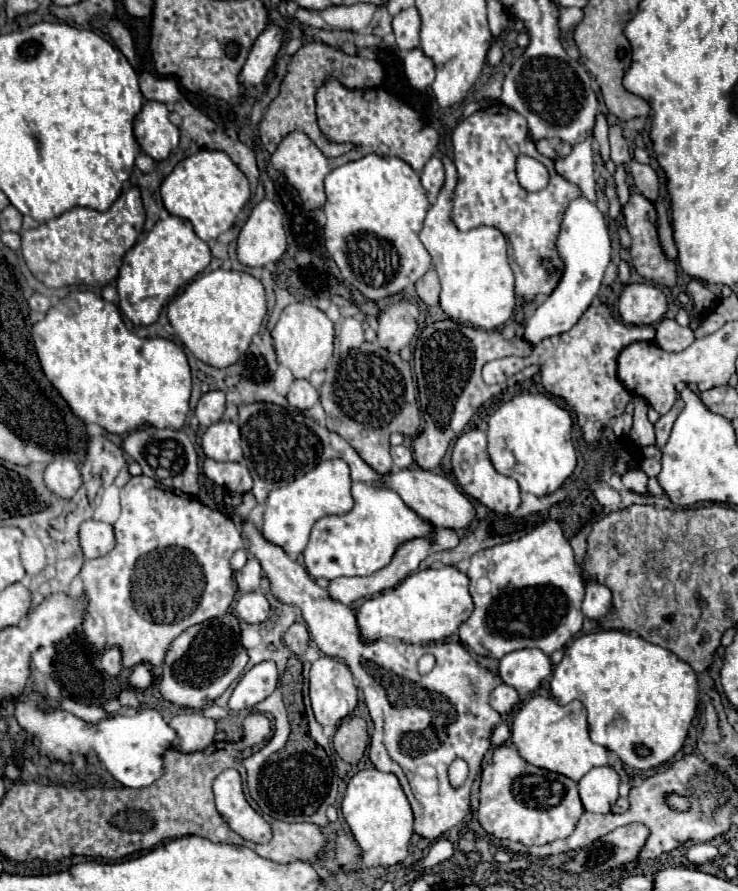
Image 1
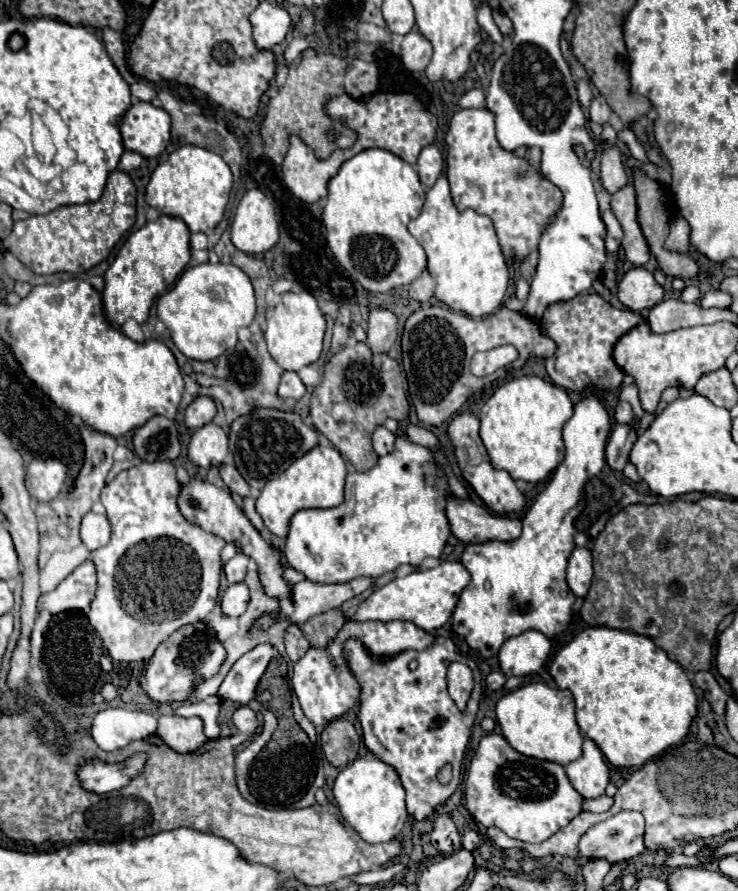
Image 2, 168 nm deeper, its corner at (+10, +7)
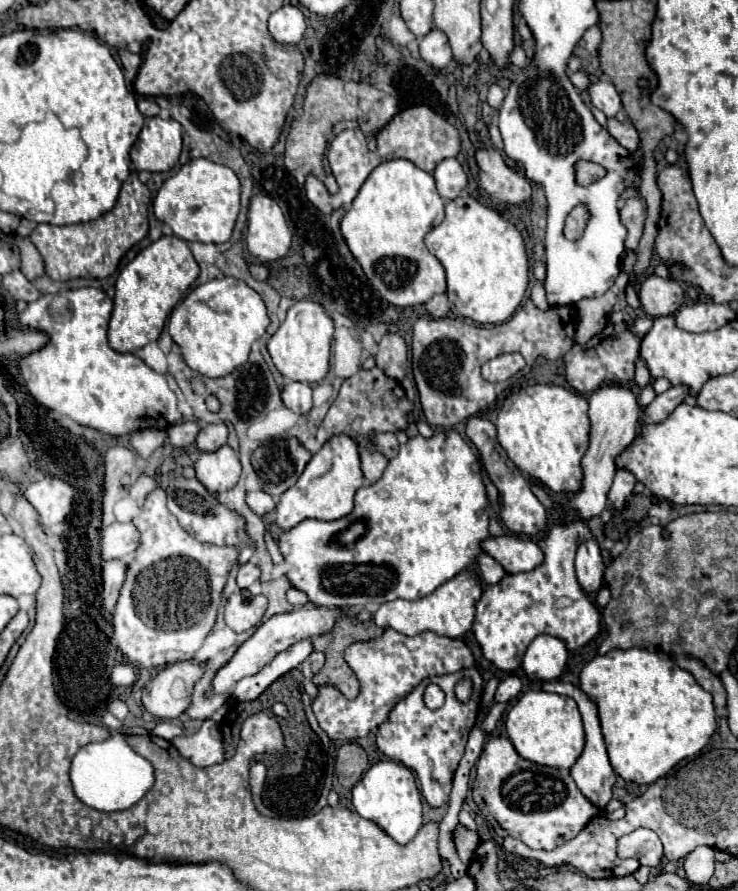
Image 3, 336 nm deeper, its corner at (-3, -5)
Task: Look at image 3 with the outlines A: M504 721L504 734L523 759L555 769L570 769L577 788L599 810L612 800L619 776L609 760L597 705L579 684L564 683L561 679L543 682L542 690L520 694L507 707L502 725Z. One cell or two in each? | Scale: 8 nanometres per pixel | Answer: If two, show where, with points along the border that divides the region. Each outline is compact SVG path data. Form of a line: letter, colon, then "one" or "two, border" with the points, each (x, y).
A: two, border (542, 690), (558, 692), (569, 696), (578, 709), (584, 731), (584, 744), (570, 768)

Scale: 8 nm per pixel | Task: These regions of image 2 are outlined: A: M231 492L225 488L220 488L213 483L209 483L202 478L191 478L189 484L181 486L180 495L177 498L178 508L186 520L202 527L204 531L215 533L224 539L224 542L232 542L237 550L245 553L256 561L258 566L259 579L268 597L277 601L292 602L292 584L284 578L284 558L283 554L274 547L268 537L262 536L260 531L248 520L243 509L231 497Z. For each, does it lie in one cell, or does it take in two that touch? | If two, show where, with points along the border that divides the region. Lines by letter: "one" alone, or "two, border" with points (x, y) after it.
A: one

